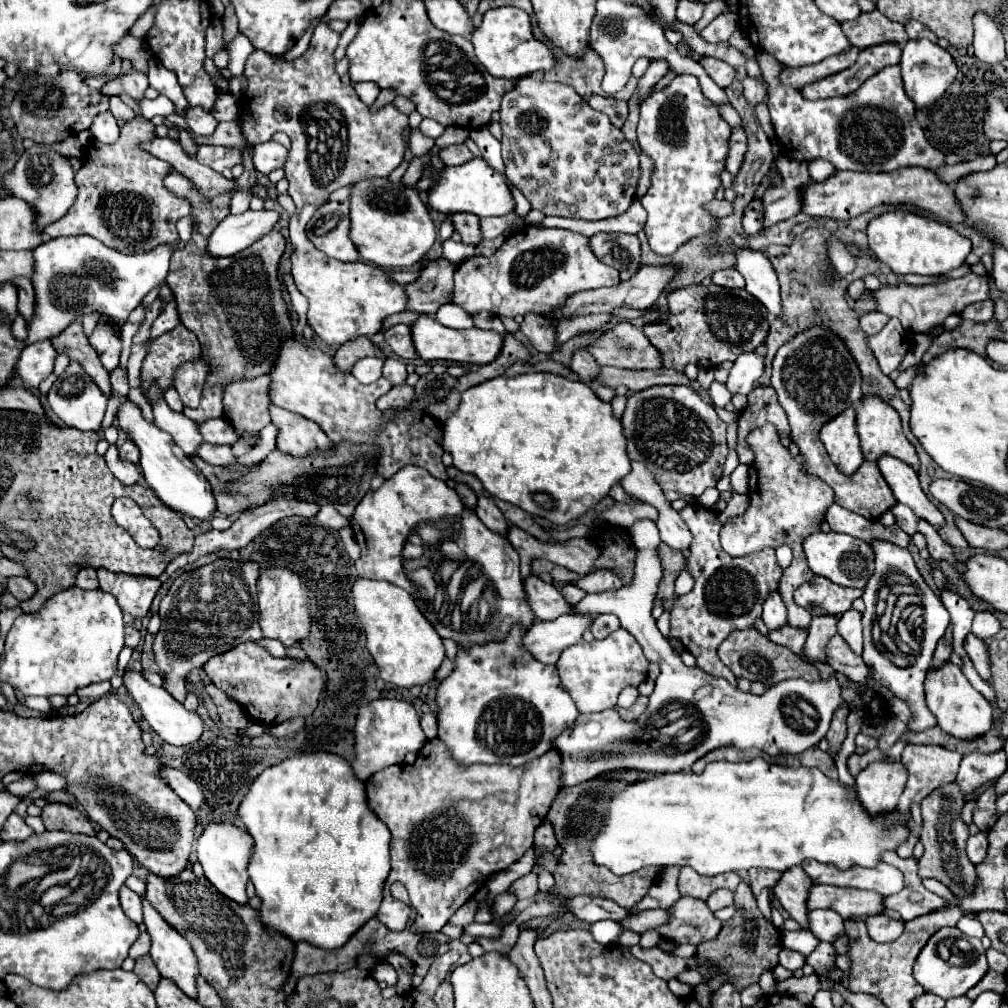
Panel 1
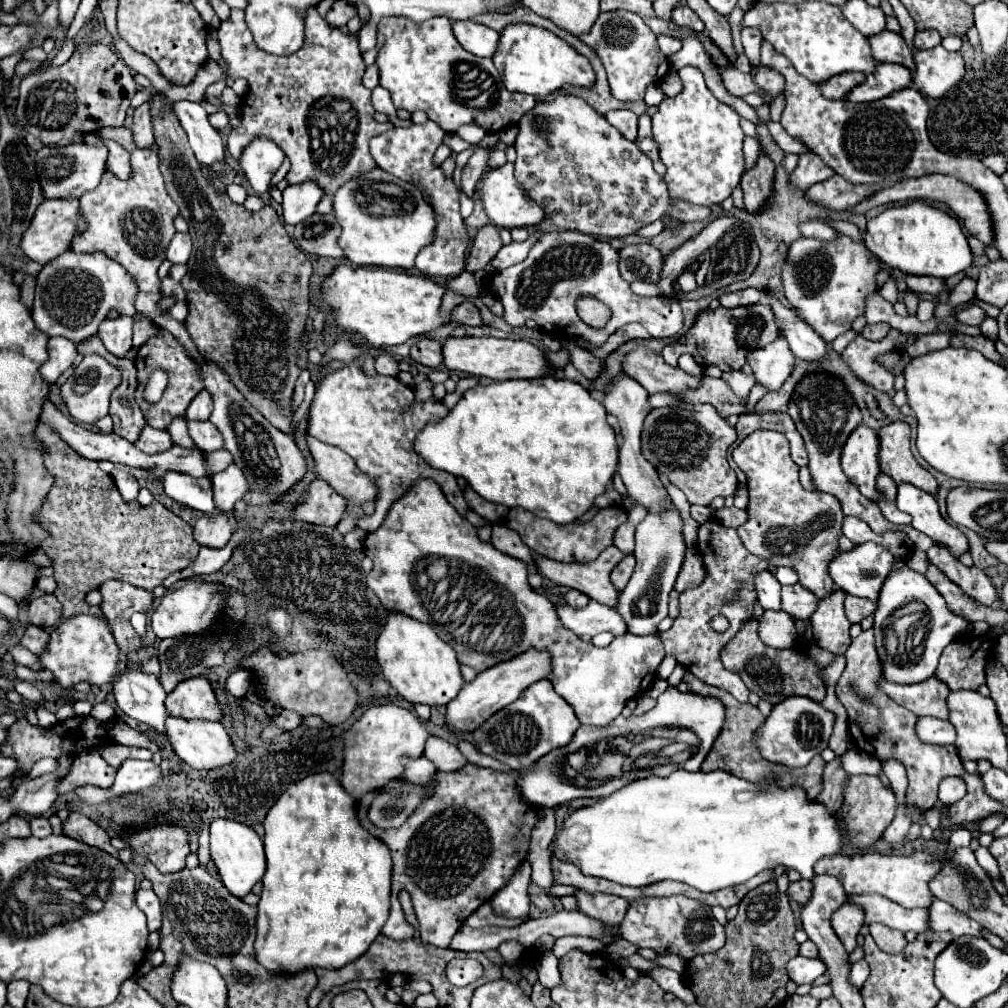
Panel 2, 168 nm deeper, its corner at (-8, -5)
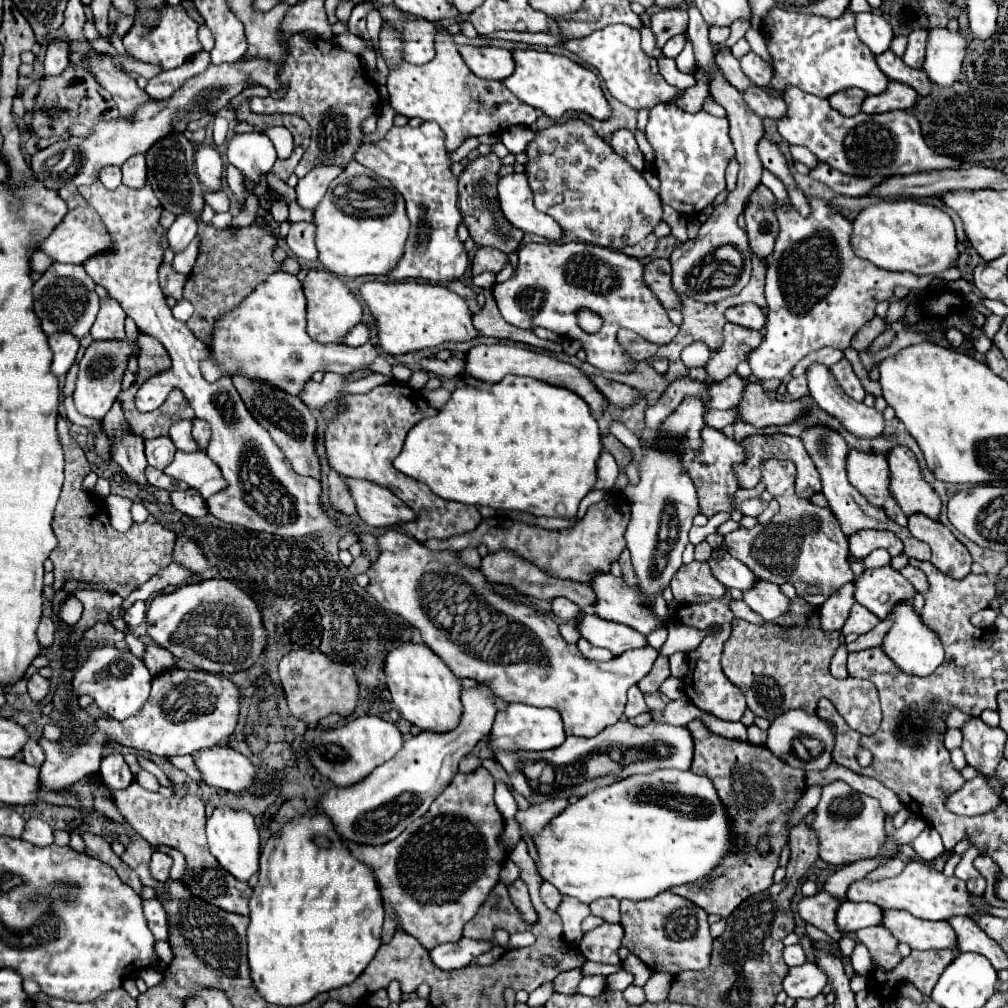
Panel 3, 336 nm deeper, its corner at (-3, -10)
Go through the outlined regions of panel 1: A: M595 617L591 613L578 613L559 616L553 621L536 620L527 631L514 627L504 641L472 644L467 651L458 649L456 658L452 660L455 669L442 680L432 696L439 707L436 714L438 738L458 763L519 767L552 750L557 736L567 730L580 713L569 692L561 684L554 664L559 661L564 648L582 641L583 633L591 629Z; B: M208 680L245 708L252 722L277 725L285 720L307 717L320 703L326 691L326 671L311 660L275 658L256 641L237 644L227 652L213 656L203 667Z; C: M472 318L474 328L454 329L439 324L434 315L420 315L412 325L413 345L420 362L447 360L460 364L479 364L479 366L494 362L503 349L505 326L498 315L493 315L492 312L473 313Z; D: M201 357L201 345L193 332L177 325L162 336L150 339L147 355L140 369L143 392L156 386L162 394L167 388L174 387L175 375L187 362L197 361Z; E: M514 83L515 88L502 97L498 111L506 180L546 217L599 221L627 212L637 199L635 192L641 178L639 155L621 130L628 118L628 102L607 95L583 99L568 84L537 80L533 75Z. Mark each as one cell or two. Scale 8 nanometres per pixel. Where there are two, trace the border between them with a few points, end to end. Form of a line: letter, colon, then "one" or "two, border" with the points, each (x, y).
A: two, border (526, 631), (522, 635), (521, 646), (535, 659), (553, 665)
B: one
C: two, border (474, 327), (493, 329), (502, 335)
D: one
E: two, border (586, 99), (585, 101), (591, 107), (601, 111), (620, 129)

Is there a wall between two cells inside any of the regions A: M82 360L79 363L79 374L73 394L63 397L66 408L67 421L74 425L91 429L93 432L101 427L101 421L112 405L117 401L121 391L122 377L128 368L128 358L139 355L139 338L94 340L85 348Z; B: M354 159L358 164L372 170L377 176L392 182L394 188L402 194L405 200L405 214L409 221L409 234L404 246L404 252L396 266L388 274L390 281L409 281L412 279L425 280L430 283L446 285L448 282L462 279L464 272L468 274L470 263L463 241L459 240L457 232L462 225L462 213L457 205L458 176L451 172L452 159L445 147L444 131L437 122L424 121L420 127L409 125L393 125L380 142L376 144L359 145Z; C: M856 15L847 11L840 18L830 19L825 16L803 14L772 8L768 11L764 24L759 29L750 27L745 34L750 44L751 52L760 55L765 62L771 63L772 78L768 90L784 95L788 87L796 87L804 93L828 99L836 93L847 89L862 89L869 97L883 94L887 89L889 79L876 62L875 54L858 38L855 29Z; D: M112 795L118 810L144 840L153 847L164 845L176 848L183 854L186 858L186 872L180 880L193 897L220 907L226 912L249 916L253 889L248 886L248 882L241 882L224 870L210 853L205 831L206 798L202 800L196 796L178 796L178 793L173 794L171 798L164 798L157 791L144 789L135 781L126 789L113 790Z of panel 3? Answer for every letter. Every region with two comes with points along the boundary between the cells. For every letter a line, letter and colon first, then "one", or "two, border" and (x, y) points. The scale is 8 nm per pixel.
A: two, border (73, 394), (72, 398), (75, 407), (81, 413), (100, 421)
B: one
C: two, border (759, 29), (758, 31), (763, 38), (768, 58), (771, 62)
D: one

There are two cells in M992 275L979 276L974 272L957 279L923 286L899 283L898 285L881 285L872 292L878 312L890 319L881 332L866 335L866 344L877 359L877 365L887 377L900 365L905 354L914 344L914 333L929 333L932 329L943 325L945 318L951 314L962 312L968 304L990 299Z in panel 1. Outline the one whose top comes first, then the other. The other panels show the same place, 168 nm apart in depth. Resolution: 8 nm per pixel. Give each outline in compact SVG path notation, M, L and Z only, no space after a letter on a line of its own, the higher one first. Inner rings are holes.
M974 272L957 279L923 286L899 283L898 285L881 285L872 292L878 312L889 318L899 319L901 325L909 332L929 333L932 329L943 325L945 318L951 314L962 312L968 304L990 299L992 275L979 276Z
M890 318L881 332L866 335L866 344L877 359L877 365L887 377L900 365L914 344L914 333L901 325L899 319Z

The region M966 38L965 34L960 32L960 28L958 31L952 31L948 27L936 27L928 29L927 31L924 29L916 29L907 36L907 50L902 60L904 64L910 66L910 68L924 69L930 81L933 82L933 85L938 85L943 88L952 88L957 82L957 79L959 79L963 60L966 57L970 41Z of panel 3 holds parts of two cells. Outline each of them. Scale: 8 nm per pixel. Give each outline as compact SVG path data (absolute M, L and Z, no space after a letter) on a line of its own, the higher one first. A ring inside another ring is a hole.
M948 27L928 29L923 69L933 85L952 88L959 79L969 41L965 34Z
M916 29L907 36L907 50L902 57L906 66L914 69L923 69L928 31Z

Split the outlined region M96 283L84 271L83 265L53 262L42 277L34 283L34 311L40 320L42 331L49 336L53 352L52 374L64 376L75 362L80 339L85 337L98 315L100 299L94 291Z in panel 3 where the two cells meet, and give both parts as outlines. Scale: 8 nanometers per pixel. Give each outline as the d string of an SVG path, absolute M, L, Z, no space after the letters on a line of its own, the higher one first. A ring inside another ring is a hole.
M53 262L42 277L34 283L34 311L42 331L50 336L55 332L71 332L78 339L85 337L98 315L100 299L94 291L96 283L84 271L83 265Z
M55 332L49 336L48 343L53 352L52 374L57 377L66 375L75 363L80 339L71 332Z

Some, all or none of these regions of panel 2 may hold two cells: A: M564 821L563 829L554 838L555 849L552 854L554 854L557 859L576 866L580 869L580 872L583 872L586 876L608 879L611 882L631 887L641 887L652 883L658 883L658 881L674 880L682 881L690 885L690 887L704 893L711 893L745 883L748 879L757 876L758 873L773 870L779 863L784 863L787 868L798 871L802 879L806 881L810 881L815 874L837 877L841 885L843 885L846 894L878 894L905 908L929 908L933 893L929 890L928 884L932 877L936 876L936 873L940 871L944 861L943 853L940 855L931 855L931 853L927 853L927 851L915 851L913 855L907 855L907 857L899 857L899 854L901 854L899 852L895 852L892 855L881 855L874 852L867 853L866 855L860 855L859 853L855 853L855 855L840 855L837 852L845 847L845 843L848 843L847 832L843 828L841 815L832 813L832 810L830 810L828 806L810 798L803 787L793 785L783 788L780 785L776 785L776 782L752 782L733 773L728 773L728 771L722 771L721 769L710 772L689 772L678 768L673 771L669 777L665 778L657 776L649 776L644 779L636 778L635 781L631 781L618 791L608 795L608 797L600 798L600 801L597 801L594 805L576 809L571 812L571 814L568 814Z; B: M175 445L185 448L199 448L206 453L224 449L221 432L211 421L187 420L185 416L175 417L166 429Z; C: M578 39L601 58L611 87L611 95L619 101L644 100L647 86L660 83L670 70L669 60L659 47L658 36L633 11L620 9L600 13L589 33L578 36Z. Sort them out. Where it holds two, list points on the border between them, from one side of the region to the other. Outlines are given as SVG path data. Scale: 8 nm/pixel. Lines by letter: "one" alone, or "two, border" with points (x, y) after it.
A: two, border (836, 853), (823, 856), (818, 860), (813, 866), (813, 870), (816, 873)
B: two, border (188, 420), (188, 434), (196, 447)
C: one

